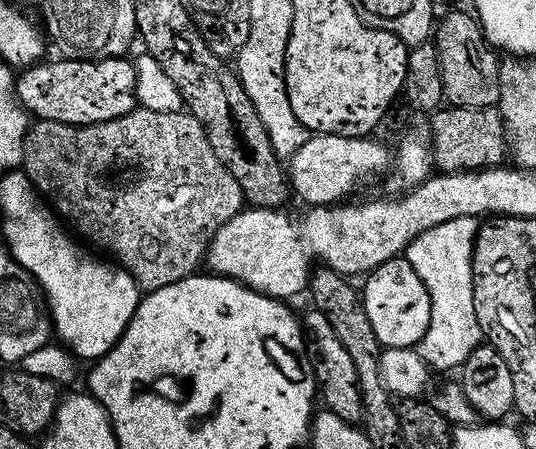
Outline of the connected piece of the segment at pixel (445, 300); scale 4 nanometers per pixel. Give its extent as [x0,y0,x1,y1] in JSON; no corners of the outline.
[403,217,483,371]

